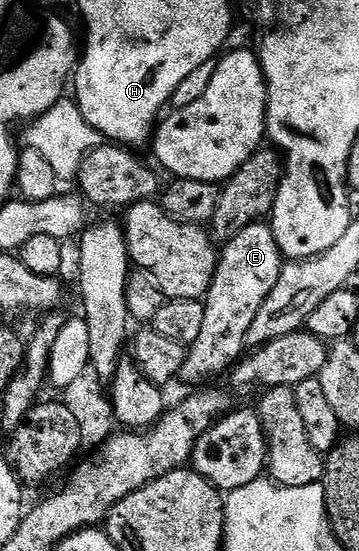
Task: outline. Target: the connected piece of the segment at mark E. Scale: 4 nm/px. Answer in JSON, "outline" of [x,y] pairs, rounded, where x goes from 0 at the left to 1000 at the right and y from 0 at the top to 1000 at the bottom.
{"outline":[[[727,399],[674,414],[663,428],[632,434],[607,461],[596,508],[585,515],[568,550],[563,595],[552,601],[552,617],[521,630],[518,661],[507,661],[499,691],[579,697],[588,686],[610,679],[632,681],[646,666],[682,648],[685,603],[719,574],[719,559],[741,552],[741,537],[763,530],[774,501],[791,492],[797,475],[774,450],[755,408]]]}

